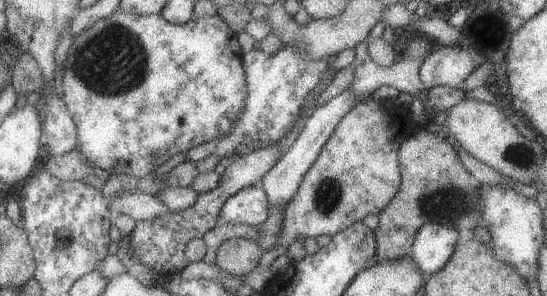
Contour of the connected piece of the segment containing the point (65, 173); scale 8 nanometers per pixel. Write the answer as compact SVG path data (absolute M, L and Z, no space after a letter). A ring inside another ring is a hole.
M77 148L63 155L49 156L44 167L61 181L82 181L98 190L110 176L109 172L92 166Z

